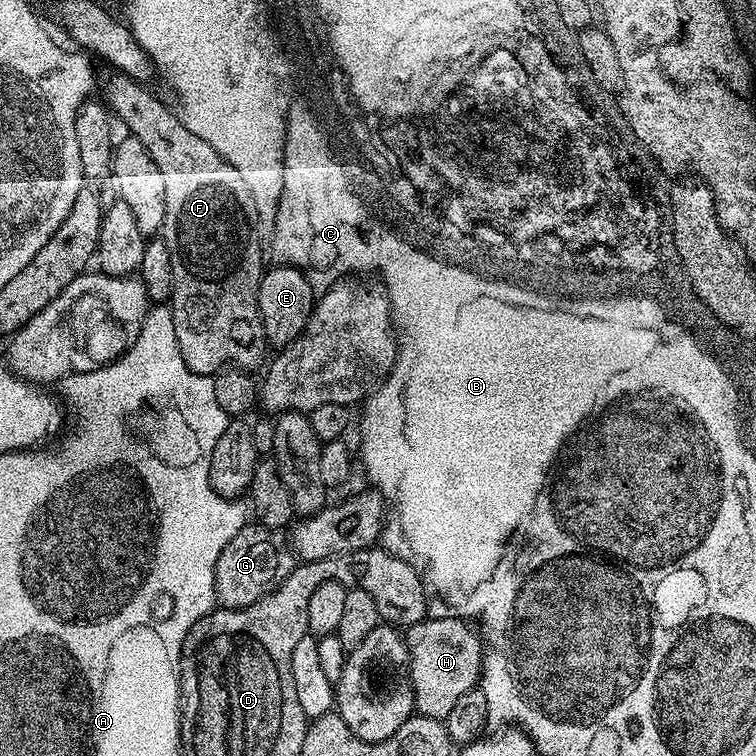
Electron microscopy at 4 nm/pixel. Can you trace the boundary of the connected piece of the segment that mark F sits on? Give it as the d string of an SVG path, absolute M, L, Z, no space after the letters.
M112 74L112 77L104 84L104 96L102 100L110 109L113 117L117 121L120 120L128 127L127 131L142 142L142 146L146 146L150 150L150 158L154 158L154 162L158 166L158 170L162 170L162 183L166 190L166 218L162 229L162 239L166 246L166 251L170 253L170 270L172 271L172 299L170 301L170 309L174 322L174 338L178 342L178 350L182 354L182 358L186 362L186 366L191 372L197 372L200 376L212 376L221 371L225 366L231 366L236 370L253 370L260 363L263 365L264 351L270 348L264 327L262 326L262 318L260 317L260 307L258 306L258 294L260 293L260 277L265 271L266 264L260 261L260 236L258 231L256 215L256 204L252 201L250 190L246 190L246 182L242 182L242 174L238 174L238 170L234 166L230 166L230 162L223 160L214 150L214 146L210 146L210 142L206 142L202 138L198 138L198 134L194 134L194 130L190 130L184 125L183 119L175 111L172 112L148 89L141 81L131 80L130 77L123 74Z

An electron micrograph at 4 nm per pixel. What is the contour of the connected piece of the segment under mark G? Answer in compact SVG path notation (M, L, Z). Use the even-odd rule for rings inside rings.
M259 522L245 524L222 550L216 563L216 599L224 608L245 608L280 587L298 563L289 537Z

